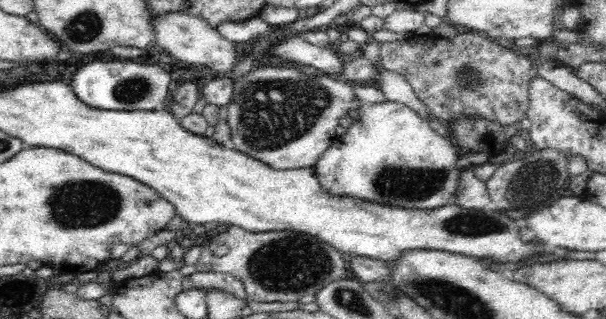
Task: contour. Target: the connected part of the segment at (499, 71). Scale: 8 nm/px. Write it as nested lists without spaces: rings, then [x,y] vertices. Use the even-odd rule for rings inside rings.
[[[418,32],[404,40],[380,42],[380,60],[385,69],[402,75],[438,121],[448,124],[458,117],[480,117],[501,125],[519,125],[527,118],[532,61],[475,33],[459,33],[454,38],[437,37],[431,32]],[[506,79],[506,101],[500,81]]]

